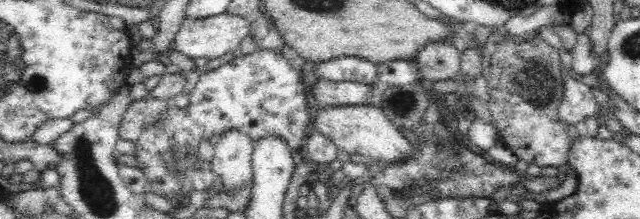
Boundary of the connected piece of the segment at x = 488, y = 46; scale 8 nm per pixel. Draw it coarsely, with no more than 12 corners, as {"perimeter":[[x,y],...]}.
{"perimeter":[[491,32],[482,52],[499,142],[562,167],[560,52]]}

